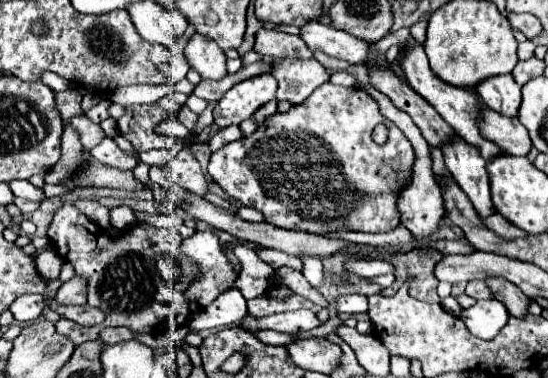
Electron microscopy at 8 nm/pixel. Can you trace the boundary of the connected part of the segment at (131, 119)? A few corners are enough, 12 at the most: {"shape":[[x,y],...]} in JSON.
{"shape":[[168,94],[156,104],[128,106],[116,122],[136,148],[160,148],[154,126],[172,116]]}

